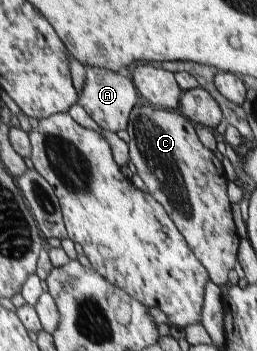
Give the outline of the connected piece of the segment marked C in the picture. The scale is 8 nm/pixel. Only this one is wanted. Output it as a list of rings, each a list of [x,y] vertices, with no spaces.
[[[155,106],[136,107],[131,112],[127,131],[130,136],[129,160],[136,173],[136,180],[163,205],[164,211],[167,211],[176,228],[183,233],[184,240],[190,245],[191,251],[210,273],[212,282],[224,289],[230,284],[228,273],[230,269],[234,269],[236,259],[239,259],[238,243],[240,241],[236,235],[234,219],[232,219],[232,207],[228,201],[230,197],[226,195],[226,185],[230,185],[230,182],[224,175],[222,163],[212,153],[212,149],[206,149],[206,145],[198,139],[199,135],[196,135],[191,121],[182,117],[176,110]]]

